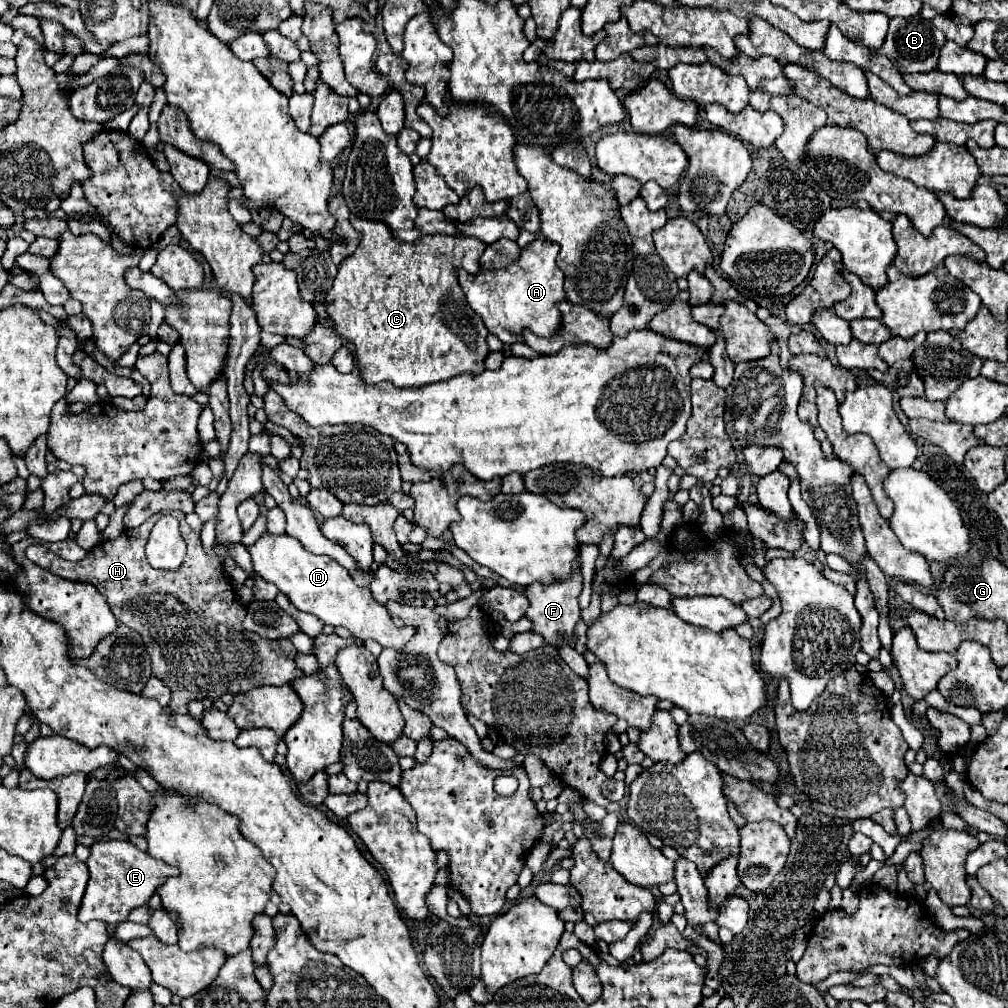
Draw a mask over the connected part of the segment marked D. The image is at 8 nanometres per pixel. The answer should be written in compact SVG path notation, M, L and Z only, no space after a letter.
M263 533L251 547L247 547L247 551L251 553L255 573L263 581L277 585L277 589L285 593L287 599L299 611L311 613L327 625L335 627L341 625L363 641L375 639L383 647L393 647L393 649L401 649L401 645L405 645L405 641L409 641L417 631L413 627L401 627L401 629L395 627L391 615L383 605L379 605L373 599L369 587L355 585L353 577L349 575L347 569L343 569L343 565L339 565L335 559L327 555L309 553L299 539L287 533L285 535Z

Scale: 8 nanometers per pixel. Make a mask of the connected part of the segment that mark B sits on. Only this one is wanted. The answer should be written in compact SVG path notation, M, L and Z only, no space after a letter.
M915 15L911 19L893 17L889 21L885 43L875 53L889 57L901 73L929 73L937 67L937 53L945 41L945 33L941 33L935 25L929 25L929 21L925 21L921 15Z

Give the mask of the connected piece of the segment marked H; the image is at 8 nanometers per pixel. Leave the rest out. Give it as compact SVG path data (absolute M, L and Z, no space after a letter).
M185 521L179 525L181 527L181 535L187 543L187 557L181 565L181 569L177 571L157 571L147 563L145 557L145 543L147 543L147 535L151 531L151 523L143 523L137 529L125 529L117 539L109 541L101 541L99 545L95 545L85 559L81 561L67 561L51 551L47 551L43 545L31 545L27 547L27 557L37 563L39 567L65 577L65 579L73 579L73 581L85 581L97 587L97 591L107 599L111 613L115 615L115 619L131 629L135 629L141 637L143 643L147 647L149 659L151 659L151 669L153 675L163 681L173 697L169 703L169 709L173 713L189 713L187 703L191 699L219 699L223 693L247 693L255 687L263 687L263 685L287 685L291 681L295 681L297 677L303 677L303 671L297 667L295 657L297 657L297 649L293 647L293 643L289 639L281 639L281 641L265 641L263 637L257 637L255 633L249 633L241 621L245 617L245 605L237 601L235 597L235 589L229 583L229 577L223 571L223 561L221 557L213 561L213 557L209 557L203 551L199 533L193 531Z

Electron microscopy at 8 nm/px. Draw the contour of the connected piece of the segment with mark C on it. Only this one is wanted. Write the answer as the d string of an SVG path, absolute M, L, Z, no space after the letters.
M351 217L351 225L363 233L363 239L355 253L341 263L333 287L325 295L325 309L335 323L335 331L355 345L359 377L365 383L389 381L395 387L423 387L461 373L483 373L485 359L491 353L485 341L489 331L469 309L457 281L457 269L477 275L485 243L463 235L423 235L415 243L397 243L385 223Z

